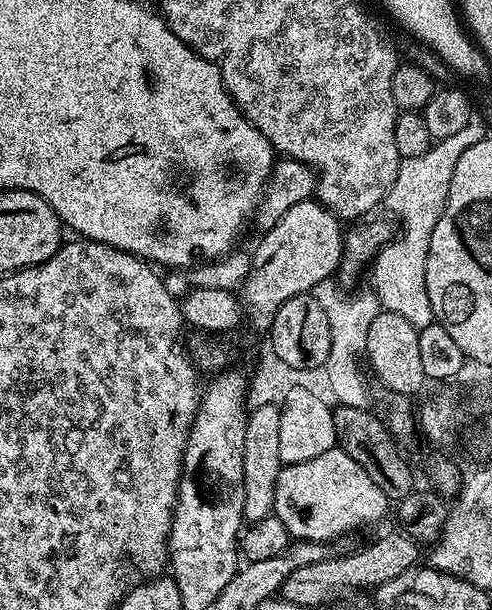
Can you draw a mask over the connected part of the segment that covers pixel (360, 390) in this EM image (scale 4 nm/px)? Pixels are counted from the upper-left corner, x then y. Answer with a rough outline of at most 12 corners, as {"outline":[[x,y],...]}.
{"outline":[[368,288],[330,292],[331,346],[324,365],[338,404],[370,408],[360,366],[381,311]]}

